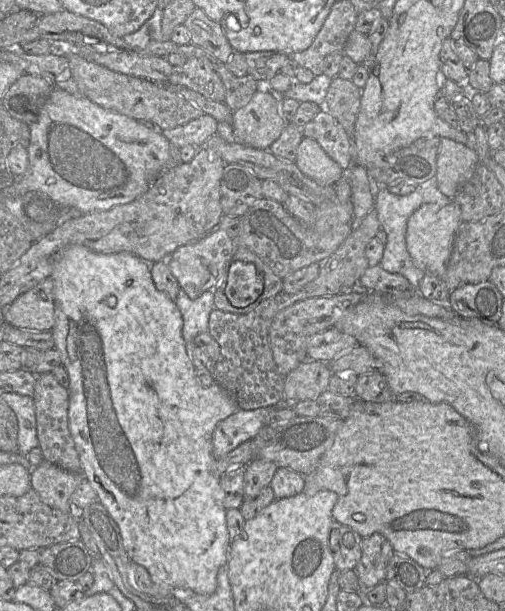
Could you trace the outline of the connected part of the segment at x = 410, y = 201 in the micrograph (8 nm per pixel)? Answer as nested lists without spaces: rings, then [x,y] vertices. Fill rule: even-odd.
[[[436,177],[418,185],[412,193],[405,196],[395,195],[391,193],[387,187],[382,187],[375,197],[375,208],[377,210],[378,220],[381,229],[387,234],[387,243],[380,266],[389,273],[403,275],[417,292],[419,292],[419,283],[426,272],[414,265],[407,250],[406,230],[408,219],[423,204],[431,203],[443,207],[449,204],[451,200],[452,198],[444,195],[439,190]]]

